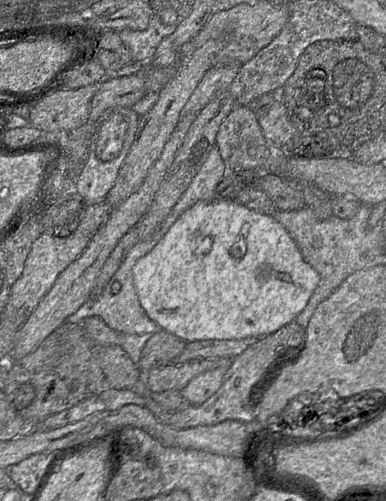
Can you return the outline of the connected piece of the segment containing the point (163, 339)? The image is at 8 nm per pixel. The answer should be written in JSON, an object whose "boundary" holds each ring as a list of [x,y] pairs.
{"boundary":[[[165,330],[154,333],[144,346],[138,367],[150,371],[169,364],[185,349],[187,342]]]}

